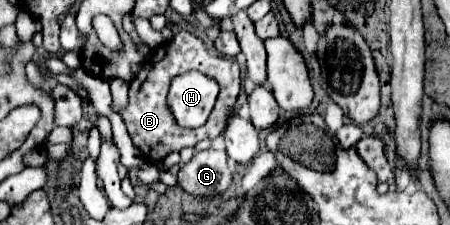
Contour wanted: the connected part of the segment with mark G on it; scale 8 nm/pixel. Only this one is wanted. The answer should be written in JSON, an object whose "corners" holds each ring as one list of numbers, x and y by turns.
{"corners":[[206,149,196,153,178,171,178,185,196,199,212,199,226,193,232,185,226,151]]}

